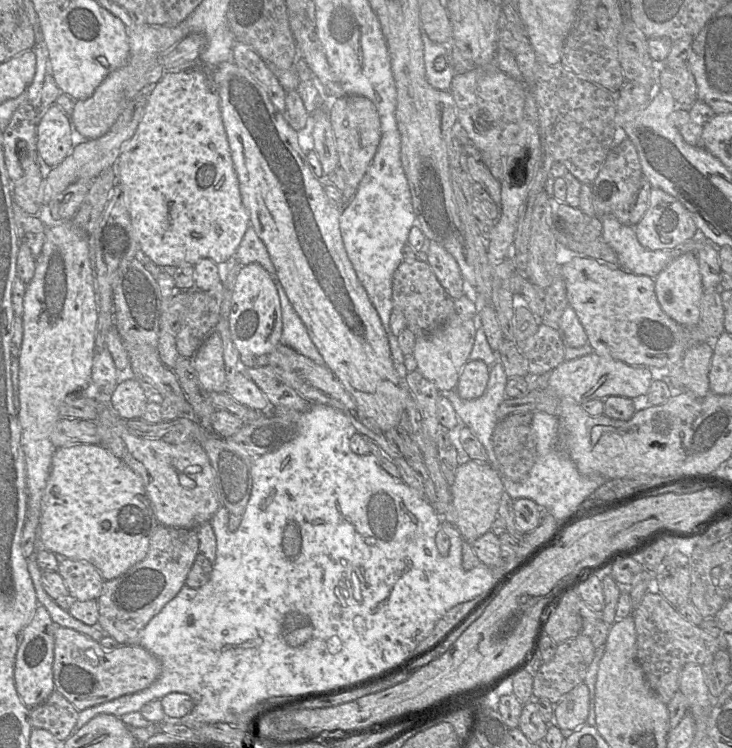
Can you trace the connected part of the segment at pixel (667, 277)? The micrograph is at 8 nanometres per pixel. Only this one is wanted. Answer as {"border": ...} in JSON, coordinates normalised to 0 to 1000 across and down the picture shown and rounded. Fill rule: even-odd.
{"border":[[[934,338],[919,346],[895,372],[895,393],[904,414],[939,441],[956,428],[958,400],[962,393],[951,338]]]}

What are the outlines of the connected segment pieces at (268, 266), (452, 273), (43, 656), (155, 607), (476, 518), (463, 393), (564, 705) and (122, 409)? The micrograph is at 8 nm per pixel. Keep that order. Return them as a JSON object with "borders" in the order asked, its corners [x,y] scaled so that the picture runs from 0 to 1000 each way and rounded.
{"borders":[[[[340,301],[318,342],[329,356],[351,350],[367,365],[374,380],[374,372],[380,372],[376,357],[369,346],[367,338],[359,322],[350,313],[347,305]]],[[[587,322],[583,352],[597,374],[622,401],[633,394],[633,370],[622,345],[602,328]]],[[[52,809],[44,830],[34,838],[27,850],[19,893],[19,910],[25,929],[38,947],[59,940],[75,924],[72,886],[78,838],[81,837],[72,832],[64,814]]],[[[217,701],[199,745],[165,770],[143,777],[134,799],[134,838],[163,862],[184,861],[190,846],[253,782],[255,769],[272,739],[270,707]]],[[[641,615],[624,626],[620,646],[616,650],[620,702],[637,725],[643,727],[669,710],[675,695],[680,690],[687,658],[686,636],[668,618]]],[[[641,481],[630,495],[623,524],[634,535],[660,528],[668,508],[669,492],[658,481]]],[[[794,913],[757,943],[760,969],[766,976],[784,976],[798,968],[805,955],[805,921]]],[[[183,505],[164,509],[150,529],[150,544],[167,560],[193,559],[202,533],[193,512]]]]}

